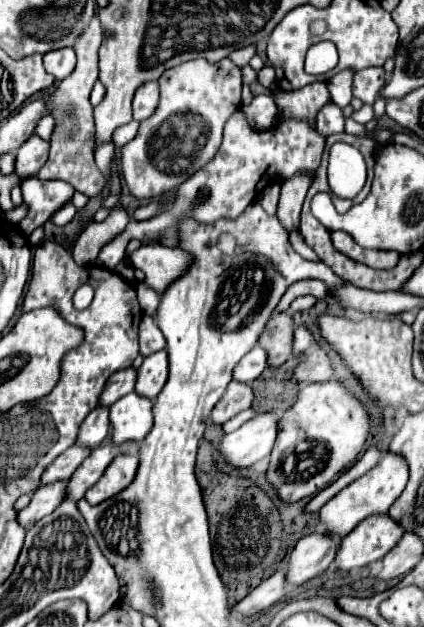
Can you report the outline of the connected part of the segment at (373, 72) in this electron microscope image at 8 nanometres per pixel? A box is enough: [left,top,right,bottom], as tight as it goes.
[353,67,385,105]

